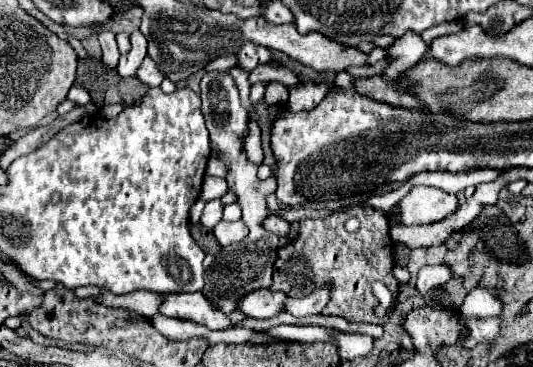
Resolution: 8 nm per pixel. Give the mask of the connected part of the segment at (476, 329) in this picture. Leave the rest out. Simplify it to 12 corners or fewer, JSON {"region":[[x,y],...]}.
{"region":[[499,318],[469,320],[465,348],[499,334]]}

